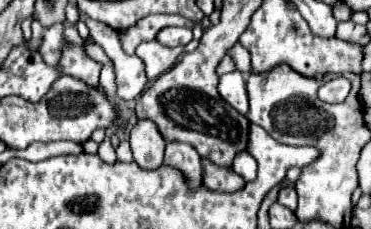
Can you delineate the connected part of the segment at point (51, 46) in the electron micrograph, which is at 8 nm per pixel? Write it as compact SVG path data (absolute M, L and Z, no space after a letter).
M65 20L65 22L59 22L59 24L53 24L51 28L47 28L45 36L43 36L43 44L39 48L39 52L43 54L43 60L57 68L59 66L59 60L61 60L61 50L63 50L63 44L65 44L65 28L69 28L71 24Z

